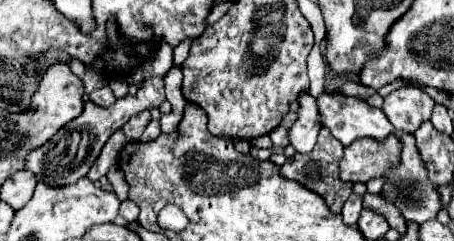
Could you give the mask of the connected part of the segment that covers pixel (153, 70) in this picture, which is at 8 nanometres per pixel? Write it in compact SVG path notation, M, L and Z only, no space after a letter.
M168 42L160 44L156 58L150 64L144 64L144 78L164 76L172 68L172 58L174 58L174 46L170 48Z

